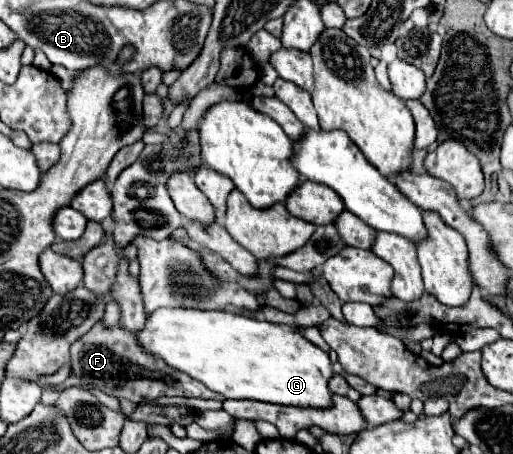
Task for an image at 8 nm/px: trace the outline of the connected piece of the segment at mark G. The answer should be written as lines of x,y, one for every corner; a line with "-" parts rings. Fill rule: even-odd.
158,308
154,310
142,332
138,332
138,342
146,348
146,352
160,356
168,366
186,372
188,376
192,376
194,380
200,380
204,386
208,386
210,390
222,394
224,398
234,398
234,400
258,400
258,402
270,402
270,404
280,404
280,406
300,406
300,408
330,408
332,406
332,390
328,388
328,380
334,376
332,370
332,362
328,358
328,352
320,350
318,346
314,346
310,340
306,340
298,328
294,326
286,326
286,324
272,324
266,320
254,320
250,316
242,316
242,314
234,314
234,312
226,312
226,310
190,310
190,308

